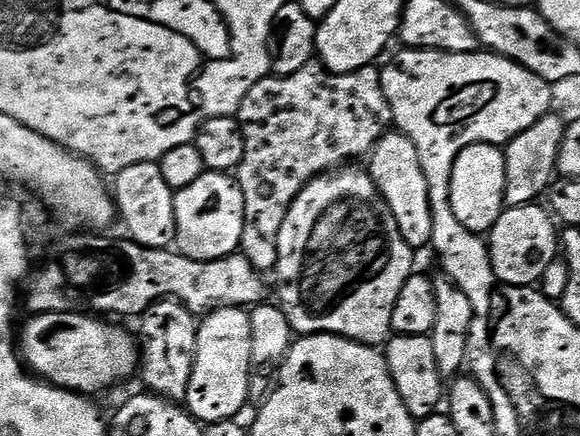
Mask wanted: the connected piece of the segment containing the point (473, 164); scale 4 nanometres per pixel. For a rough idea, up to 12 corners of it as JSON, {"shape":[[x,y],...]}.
{"shape":[[504,150],[458,152],[448,203],[470,232],[487,235],[505,212]]}

